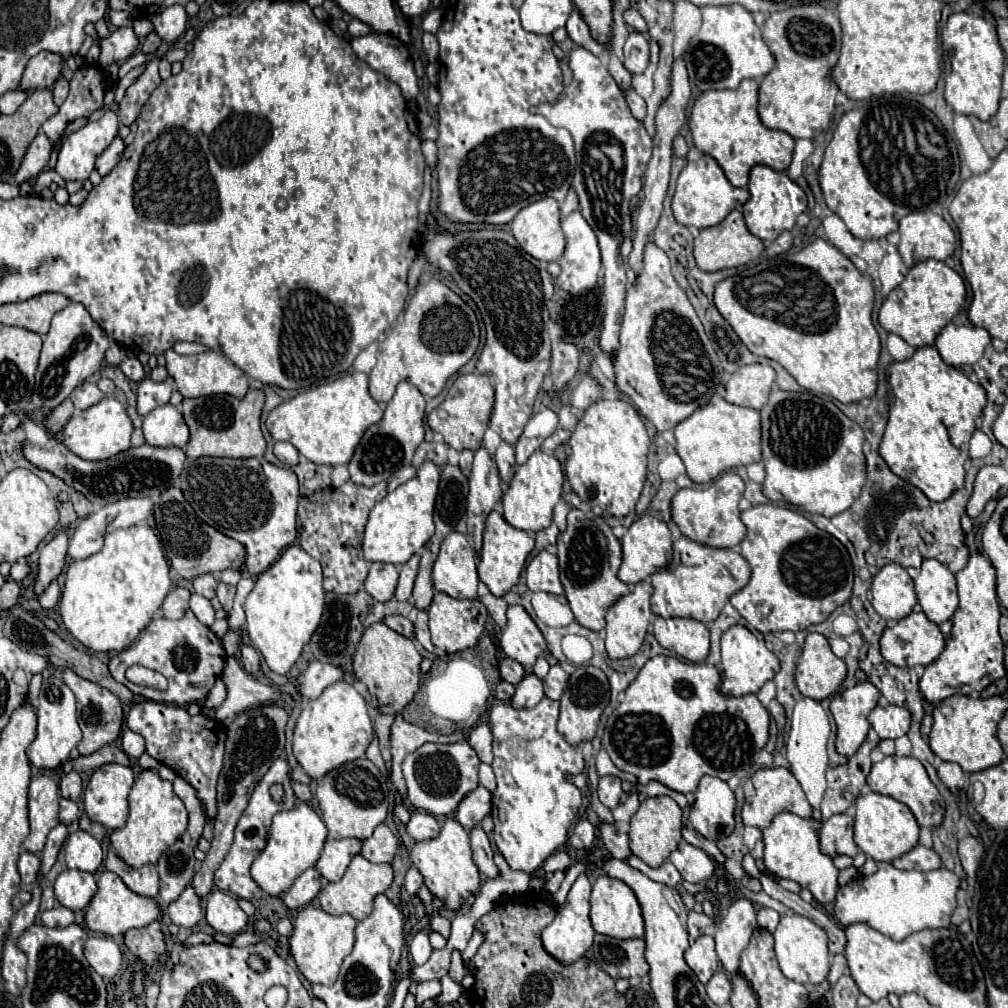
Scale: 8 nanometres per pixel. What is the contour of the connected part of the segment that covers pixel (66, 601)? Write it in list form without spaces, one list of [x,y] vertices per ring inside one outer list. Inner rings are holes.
[[[148,524],[118,528],[104,538],[100,552],[68,566],[58,608],[64,626],[86,648],[120,652],[150,624],[170,588],[168,562],[154,530]]]

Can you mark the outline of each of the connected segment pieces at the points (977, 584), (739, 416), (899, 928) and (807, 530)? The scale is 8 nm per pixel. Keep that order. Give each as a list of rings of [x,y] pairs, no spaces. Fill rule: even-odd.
[[[972,550],[964,570],[956,574],[956,590],[960,604],[954,612],[954,628],[950,640],[940,658],[926,666],[918,686],[924,700],[930,704],[940,704],[952,694],[972,694],[982,692],[994,680],[1006,676],[1004,670],[1004,644],[999,634],[1000,604],[996,598],[996,570],[990,560]]]
[[[720,394],[698,408],[692,416],[682,420],[676,428],[676,450],[694,482],[712,482],[724,470],[734,466],[748,466],[762,460],[760,448],[760,414],[754,408],[744,408],[726,402]]]
[[[888,862],[878,864],[878,872],[848,882],[838,890],[834,914],[842,926],[862,922],[882,932],[884,936],[900,942],[912,932],[924,928],[948,928],[950,916],[956,908],[956,890],[960,880],[946,868],[920,872],[920,870],[898,870]]]
[[[772,504],[742,512],[748,528],[740,554],[752,568],[750,582],[730,598],[730,604],[762,634],[806,630],[824,622],[852,594],[852,562],[840,540],[816,528],[796,510]]]

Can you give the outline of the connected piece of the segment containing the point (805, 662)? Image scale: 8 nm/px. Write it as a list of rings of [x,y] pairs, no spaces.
[[[810,632],[802,646],[802,654],[796,666],[798,690],[814,700],[832,696],[846,678],[846,664],[840,660],[826,640],[818,632]]]

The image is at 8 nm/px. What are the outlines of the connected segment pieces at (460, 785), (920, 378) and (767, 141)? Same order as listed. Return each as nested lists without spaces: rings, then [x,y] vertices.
[[[466,740],[456,744],[424,744],[404,758],[402,770],[408,786],[408,798],[414,808],[426,810],[434,816],[448,816],[456,810],[460,800],[478,786],[480,760]]]
[[[934,346],[918,348],[912,358],[890,364],[888,380],[890,380],[892,394],[894,394],[894,406],[890,408],[888,426],[886,426],[882,444],[880,444],[880,456],[886,460],[886,464],[890,466],[890,470],[896,476],[918,486],[930,500],[944,502],[952,492],[956,492],[958,488],[964,486],[964,464],[969,457],[970,436],[976,430],[974,420],[984,410],[986,392],[980,384],[972,382],[962,370],[948,366],[940,358],[940,354]]]
[[[744,78],[736,90],[708,90],[700,94],[690,114],[690,130],[694,146],[710,154],[722,166],[732,186],[746,188],[748,174],[756,164],[784,172],[792,162],[794,138],[782,130],[766,128],[758,118],[758,90],[762,78]]]

